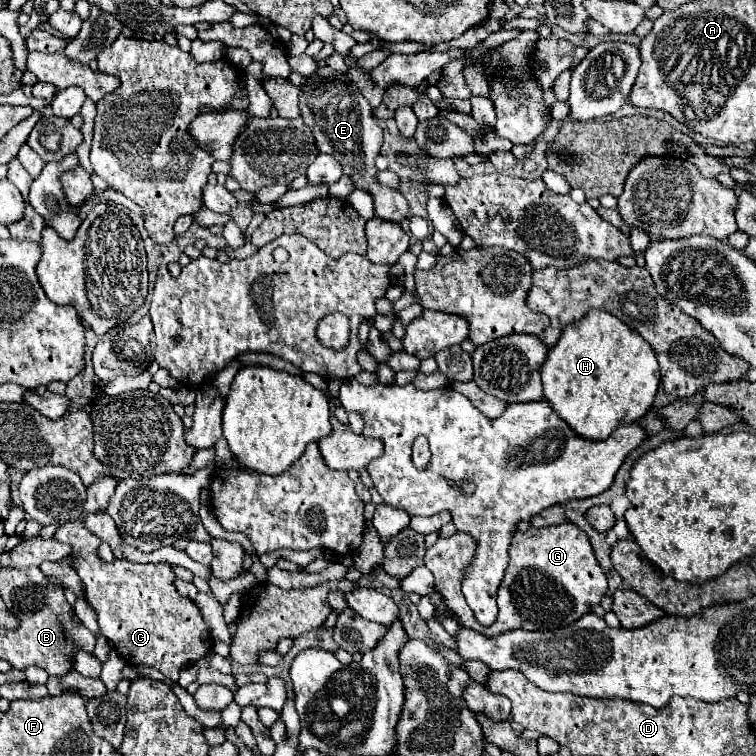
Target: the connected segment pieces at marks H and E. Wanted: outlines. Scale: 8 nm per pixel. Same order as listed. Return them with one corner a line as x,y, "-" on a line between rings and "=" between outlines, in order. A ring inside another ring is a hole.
590,310
578,322
566,326
556,346
548,350
546,364
542,366
542,384
546,400
568,426
572,426
582,438
606,440
616,428
628,426
648,412
660,384
660,366
652,346
640,334
606,310
=
318,64
318,70
312,76
306,76
306,82
300,86
298,106
302,120
314,134
318,150
336,158
342,164
344,174
354,178
356,188
366,188
372,194
376,208
374,214
390,222
400,222
402,218
406,218
408,214
406,198
398,190
380,186
376,182
374,160
382,146
382,128
372,116
372,106
354,86
348,74
338,72
328,64

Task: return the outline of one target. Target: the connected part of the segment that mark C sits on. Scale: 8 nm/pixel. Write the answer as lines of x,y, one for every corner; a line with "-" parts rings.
82,520
62,524
58,528
58,532
54,534
54,538
58,542
72,544
72,548
74,548
72,554
78,556
76,570
78,570
82,582
84,582
84,596
98,616
100,632
112,642
114,650
128,664
132,664
132,666
152,666
152,668
160,670
166,678
176,682
178,670
182,666
198,662
200,658
204,658
212,650
212,636
208,634
208,626
202,620
198,606
190,598
180,596
178,590
174,588
176,576
174,576
170,564
166,564
166,562
138,564
138,562
130,562
130,560
116,560
112,564
104,562
102,558
98,558
98,548
100,548
102,540
96,534
90,534
90,530
86,530

